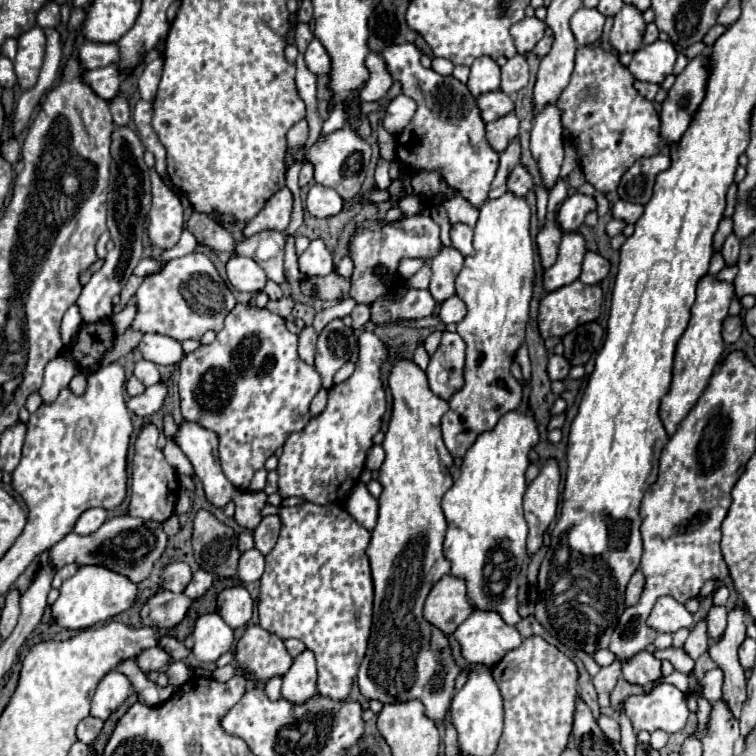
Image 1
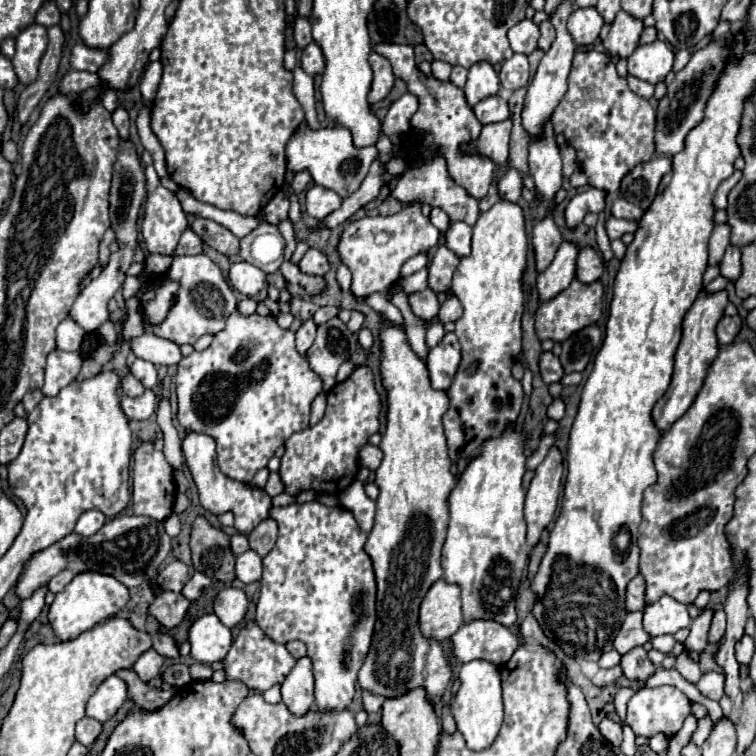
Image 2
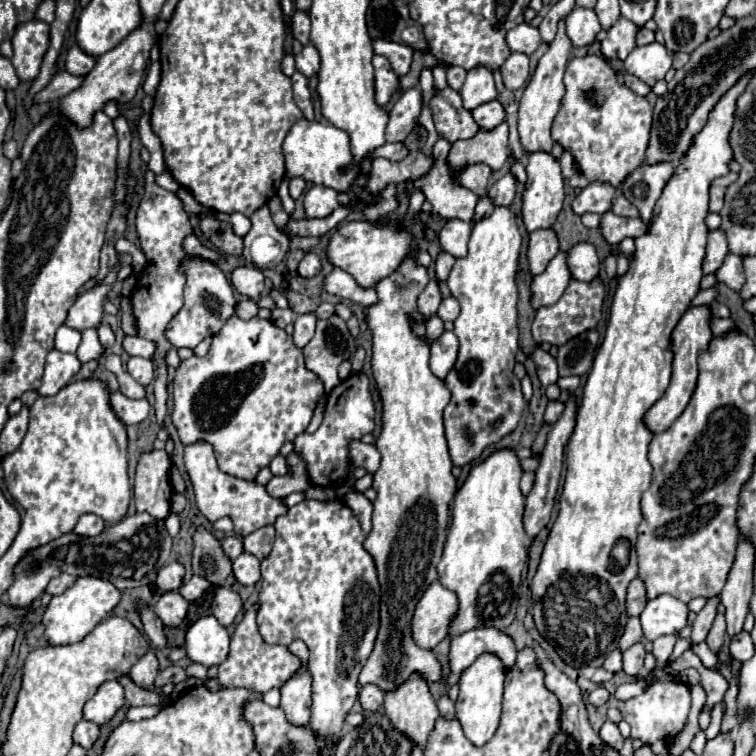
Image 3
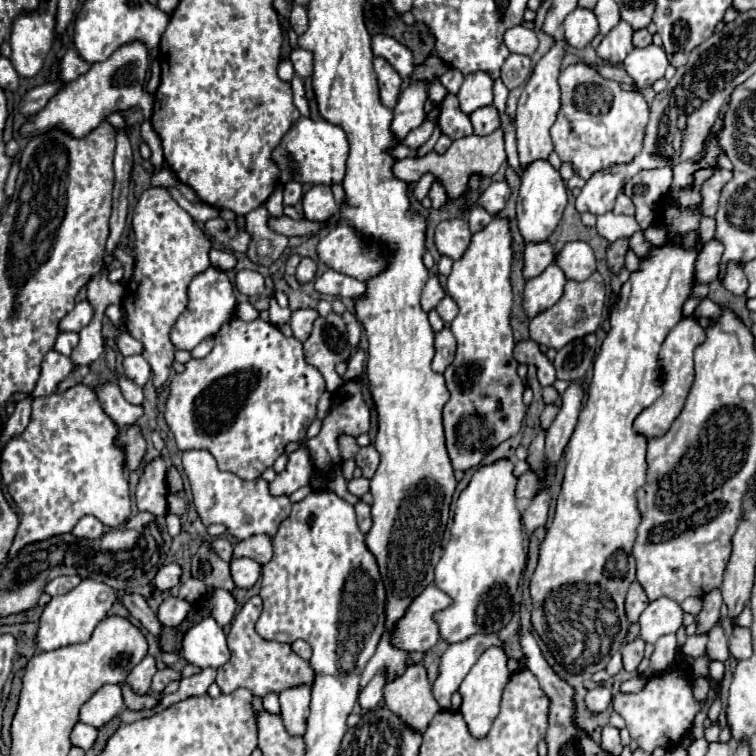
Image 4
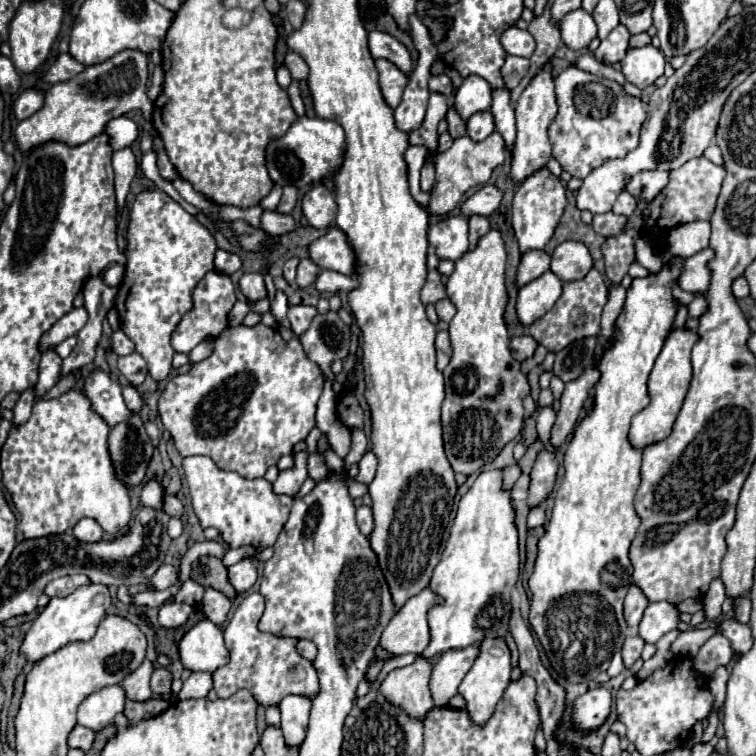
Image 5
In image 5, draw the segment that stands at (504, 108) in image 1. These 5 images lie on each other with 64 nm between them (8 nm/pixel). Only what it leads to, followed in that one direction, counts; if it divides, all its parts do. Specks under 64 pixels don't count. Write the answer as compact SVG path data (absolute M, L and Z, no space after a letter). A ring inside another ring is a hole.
M478 112L478 114L470 116L466 122L466 134L468 134L468 138L472 138L476 142L486 140L492 132L494 132L494 120L492 120L490 112Z

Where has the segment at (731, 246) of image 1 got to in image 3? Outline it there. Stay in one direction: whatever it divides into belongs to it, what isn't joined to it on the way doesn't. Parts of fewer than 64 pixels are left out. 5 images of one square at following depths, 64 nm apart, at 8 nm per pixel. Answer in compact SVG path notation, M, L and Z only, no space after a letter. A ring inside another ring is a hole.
M728 254L722 268L716 272L716 280L726 284L730 290L740 292L740 288L744 286L744 270L742 270L742 258Z

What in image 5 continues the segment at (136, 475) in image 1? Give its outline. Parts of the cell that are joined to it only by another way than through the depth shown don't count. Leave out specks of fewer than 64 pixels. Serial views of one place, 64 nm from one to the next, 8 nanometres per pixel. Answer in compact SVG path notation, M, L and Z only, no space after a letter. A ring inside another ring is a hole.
M148 480L142 488L142 504L162 510L162 500L164 500L164 492L162 486L156 480Z

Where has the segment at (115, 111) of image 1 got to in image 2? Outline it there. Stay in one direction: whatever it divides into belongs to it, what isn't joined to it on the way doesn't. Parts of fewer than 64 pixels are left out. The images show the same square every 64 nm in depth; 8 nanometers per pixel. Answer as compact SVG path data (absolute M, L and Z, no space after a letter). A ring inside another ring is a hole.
M116 108L112 118L114 118L114 126L116 126L120 138L128 140L128 112L124 108Z

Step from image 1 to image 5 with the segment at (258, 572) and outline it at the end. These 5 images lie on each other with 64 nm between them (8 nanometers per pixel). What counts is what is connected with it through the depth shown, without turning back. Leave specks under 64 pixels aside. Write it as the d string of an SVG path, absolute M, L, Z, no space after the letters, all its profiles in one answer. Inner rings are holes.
M240 560L228 568L228 580L236 592L248 592L256 582L256 564L252 560Z

